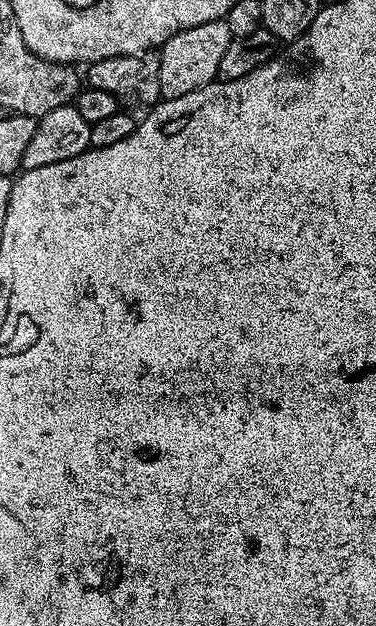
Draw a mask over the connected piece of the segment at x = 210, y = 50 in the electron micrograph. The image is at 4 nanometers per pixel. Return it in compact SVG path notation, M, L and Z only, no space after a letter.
M206 21L202 25L194 25L194 29L182 29L182 33L174 33L170 41L159 48L160 57L160 93L163 98L186 97L186 93L194 93L208 83L213 82L220 74L222 56L233 39L227 22Z

